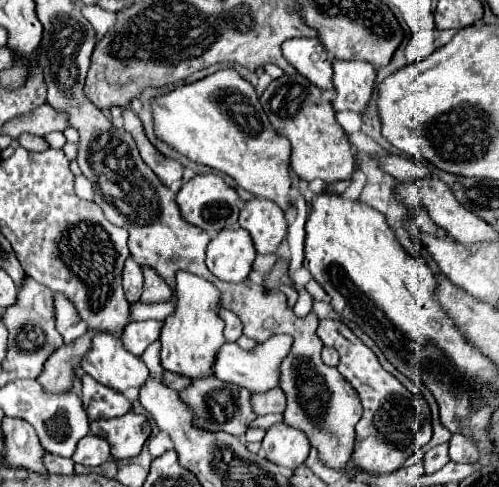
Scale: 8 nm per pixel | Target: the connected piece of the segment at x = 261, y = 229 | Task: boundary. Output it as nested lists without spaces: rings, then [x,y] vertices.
[[[265,198],[245,202],[239,214],[239,226],[251,234],[259,254],[275,254],[277,246],[287,236],[287,220],[283,210]]]

